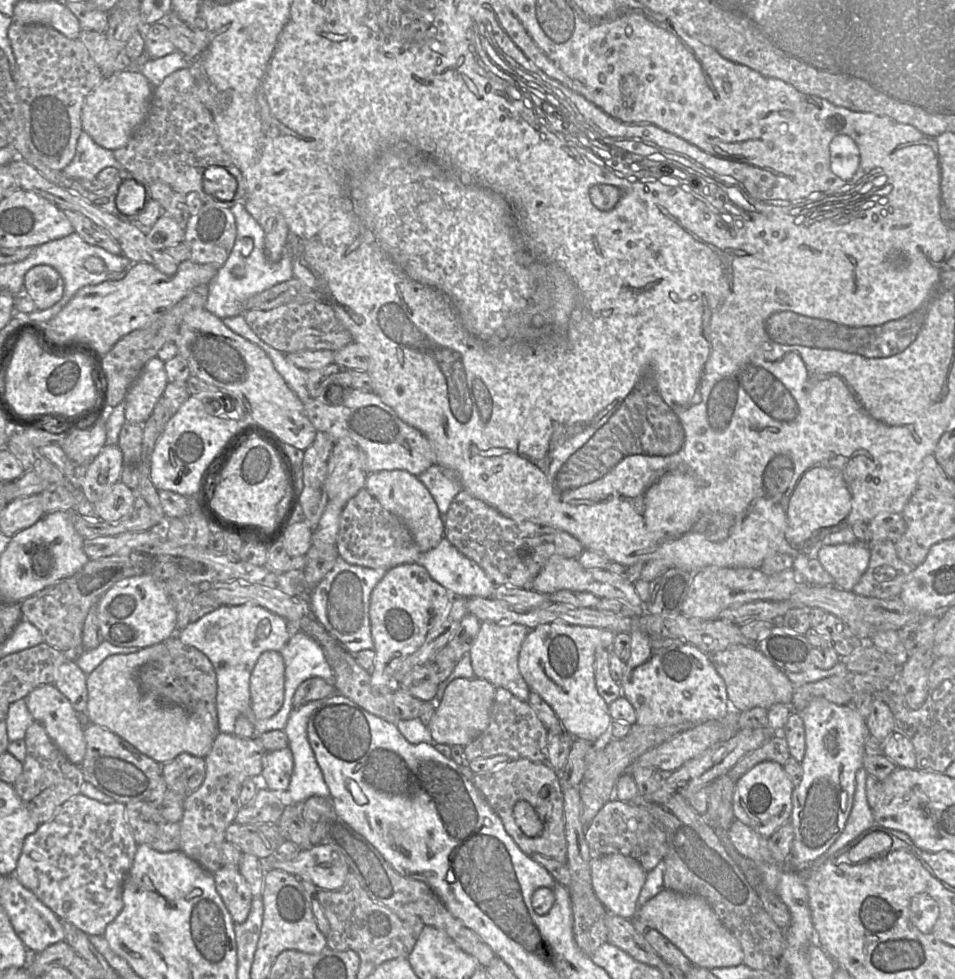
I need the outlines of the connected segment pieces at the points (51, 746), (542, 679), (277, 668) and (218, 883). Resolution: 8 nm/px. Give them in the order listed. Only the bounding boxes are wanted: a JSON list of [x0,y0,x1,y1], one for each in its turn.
[[14,722,85,824],[518,622,615,742],[250,651,285,719],[213,865,252,923]]

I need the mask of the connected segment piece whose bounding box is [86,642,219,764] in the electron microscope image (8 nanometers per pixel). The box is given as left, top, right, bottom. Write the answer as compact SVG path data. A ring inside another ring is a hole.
M161 642L135 653L106 658L87 675L86 714L92 724L109 729L161 764L175 760L182 753L204 758L219 733L210 727L209 714L205 710L188 710L180 705L163 703L143 692L139 686L140 669L149 662L164 659L167 654L167 644Z

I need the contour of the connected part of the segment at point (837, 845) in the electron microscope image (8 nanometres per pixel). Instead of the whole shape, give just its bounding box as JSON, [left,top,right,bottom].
[810,767,876,868]

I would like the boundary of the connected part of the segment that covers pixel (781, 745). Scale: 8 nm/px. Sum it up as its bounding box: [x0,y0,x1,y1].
[726,732,790,781]

